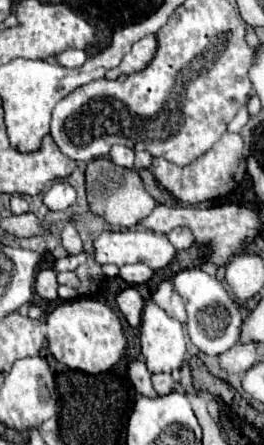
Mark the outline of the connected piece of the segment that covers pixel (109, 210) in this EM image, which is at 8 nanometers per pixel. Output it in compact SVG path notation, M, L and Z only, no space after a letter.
M97 157L97 159L91 159L87 163L85 189L87 189L89 209L95 215L103 217L113 227L121 227L121 229L135 227L157 205L155 199L145 191L143 183L141 183L141 177L139 177L139 173L135 169L121 169L121 167L117 167L113 161L109 161L105 157Z

